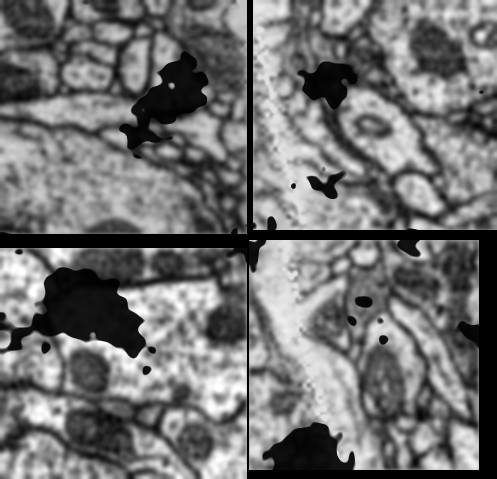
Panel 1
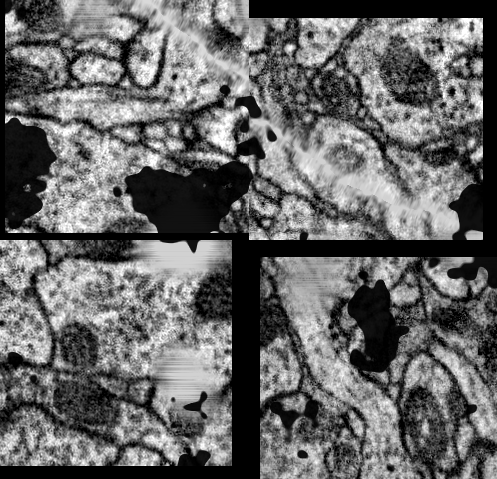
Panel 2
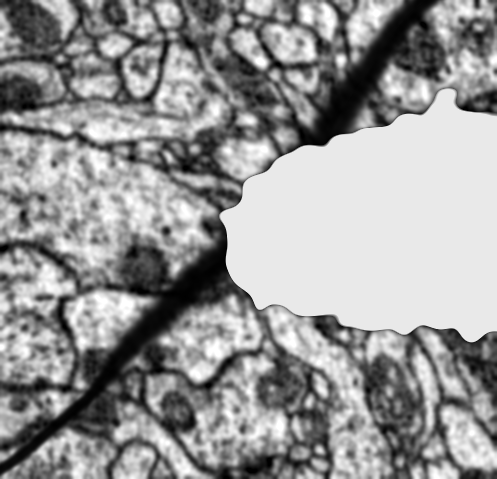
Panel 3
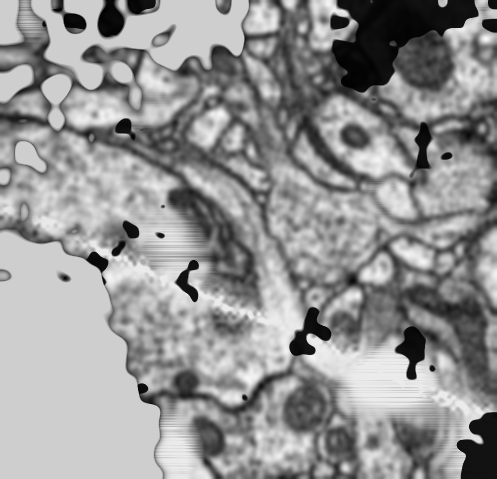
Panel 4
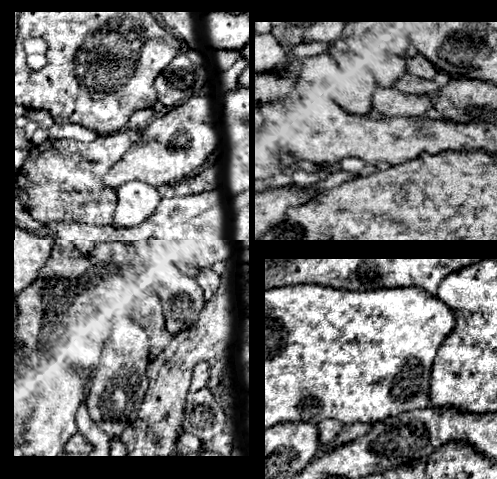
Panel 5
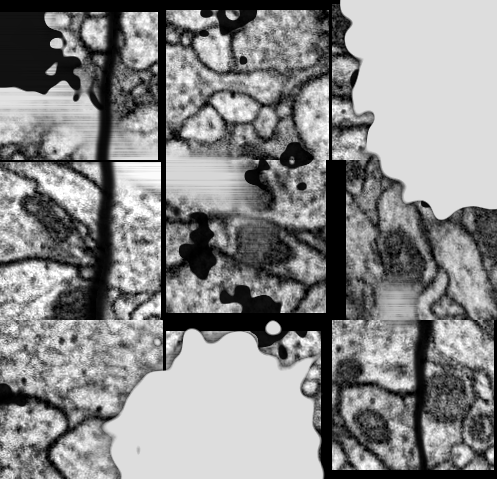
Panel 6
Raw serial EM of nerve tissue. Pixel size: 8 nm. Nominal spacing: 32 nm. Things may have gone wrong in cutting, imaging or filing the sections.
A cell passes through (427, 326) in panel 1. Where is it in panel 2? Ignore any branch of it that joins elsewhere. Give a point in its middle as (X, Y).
(484, 416)

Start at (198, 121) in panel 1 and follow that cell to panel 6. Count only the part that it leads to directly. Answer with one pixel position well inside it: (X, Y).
(61, 143)

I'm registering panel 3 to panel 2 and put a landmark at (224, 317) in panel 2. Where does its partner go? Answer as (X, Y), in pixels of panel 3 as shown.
(205, 300)

